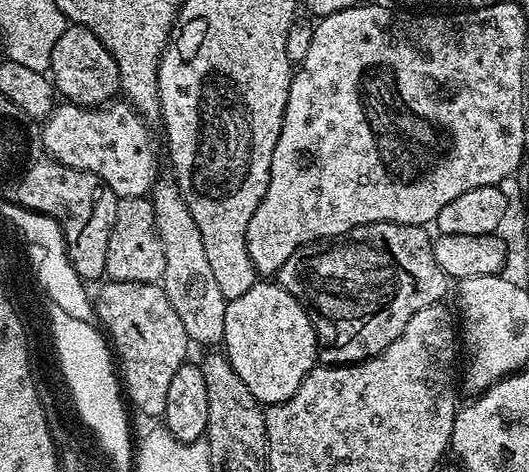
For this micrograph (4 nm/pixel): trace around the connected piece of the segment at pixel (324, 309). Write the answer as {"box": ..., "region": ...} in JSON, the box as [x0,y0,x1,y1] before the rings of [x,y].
{"box":[276,224,448,365],"region":[[[361,224],[323,243],[319,252],[314,246],[298,248],[296,254],[292,254],[292,258],[280,266],[276,283],[288,290],[292,298],[300,301],[310,316],[314,333],[318,336],[318,358],[323,365],[358,364],[380,354],[392,346],[400,334],[404,334],[404,326],[408,326],[412,314],[424,310],[424,306],[432,306],[447,299],[448,277],[444,270],[440,270],[440,266],[436,266],[432,236],[426,231],[421,224]]]}

